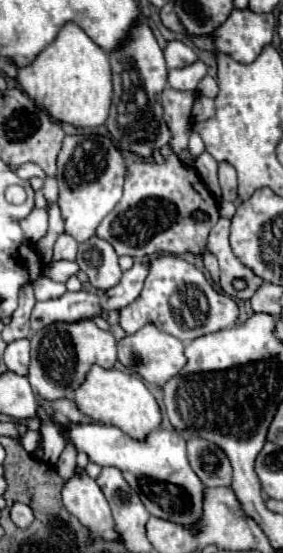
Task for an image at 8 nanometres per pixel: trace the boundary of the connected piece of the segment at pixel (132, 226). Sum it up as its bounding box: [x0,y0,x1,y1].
[97,145,219,283]

